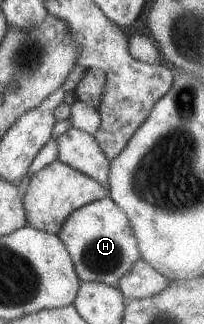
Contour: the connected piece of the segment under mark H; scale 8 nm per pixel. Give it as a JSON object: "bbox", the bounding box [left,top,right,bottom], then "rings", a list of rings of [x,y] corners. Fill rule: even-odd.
{"bbox":[56,197,140,287],"rings":[[[109,197],[98,198],[68,214],[56,235],[66,248],[80,282],[100,282],[116,287],[120,276],[140,259],[136,238],[126,214]]]}

